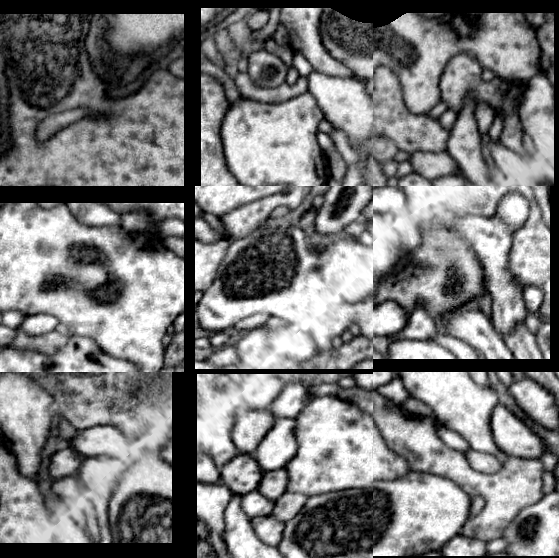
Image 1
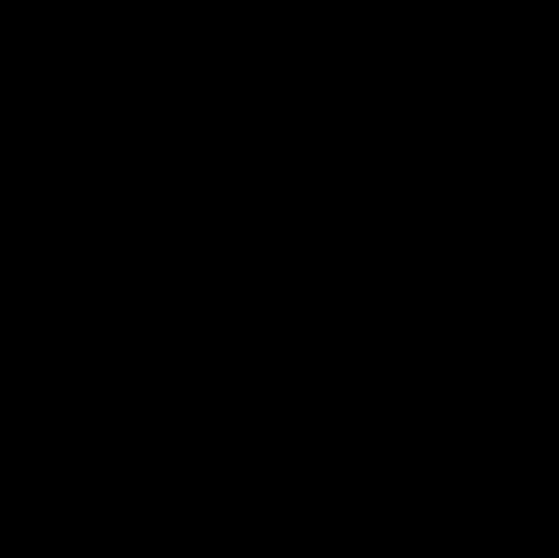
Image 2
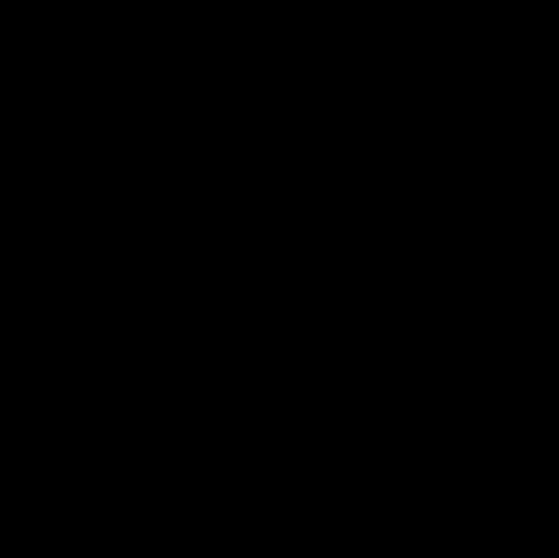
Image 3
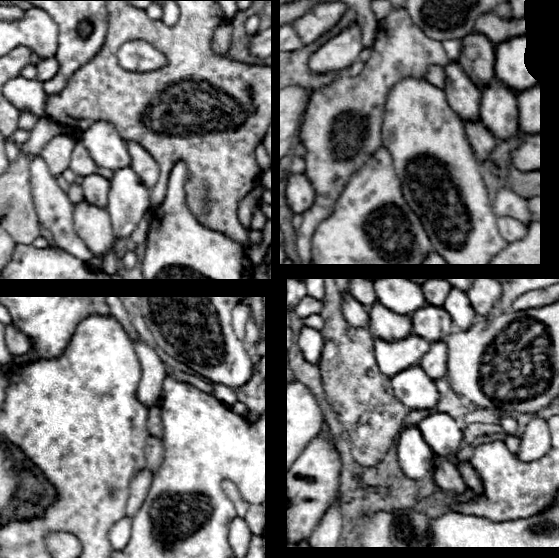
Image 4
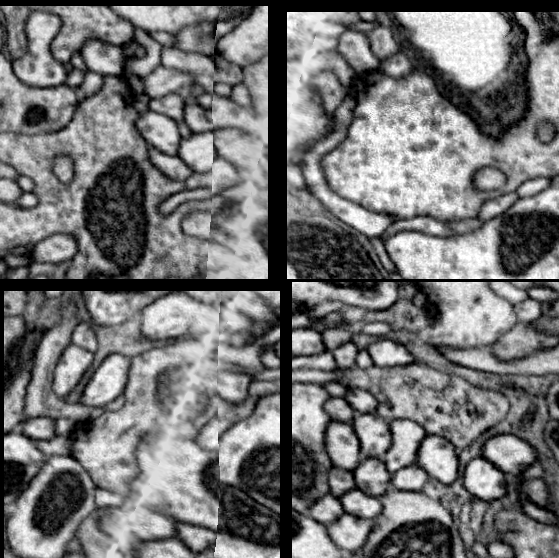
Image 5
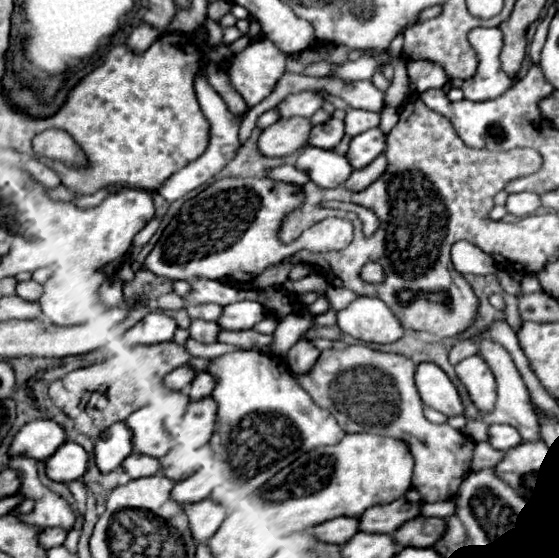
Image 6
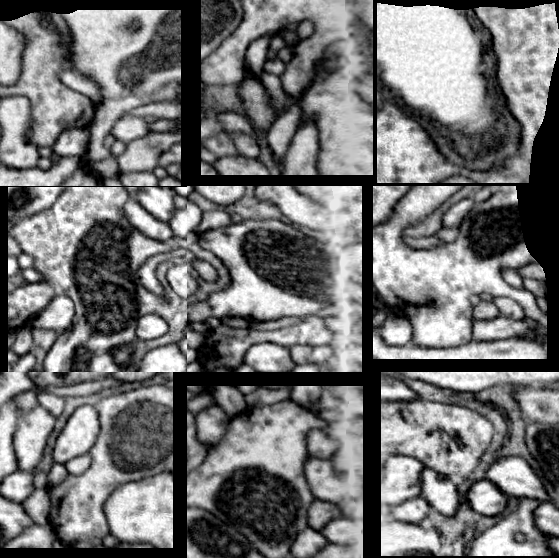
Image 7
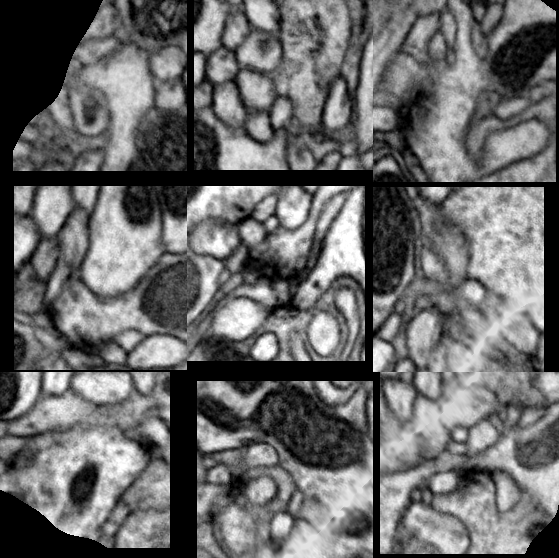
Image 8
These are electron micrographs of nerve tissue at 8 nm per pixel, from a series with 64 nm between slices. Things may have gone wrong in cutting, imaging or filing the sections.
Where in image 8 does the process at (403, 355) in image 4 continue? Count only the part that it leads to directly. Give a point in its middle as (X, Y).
(259, 51)

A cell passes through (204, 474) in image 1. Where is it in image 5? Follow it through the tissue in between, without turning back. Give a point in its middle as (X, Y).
(412, 478)

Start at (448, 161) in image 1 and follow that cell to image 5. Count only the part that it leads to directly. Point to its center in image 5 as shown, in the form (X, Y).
(164, 82)

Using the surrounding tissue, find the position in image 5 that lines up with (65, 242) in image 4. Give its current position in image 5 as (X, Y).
(243, 114)

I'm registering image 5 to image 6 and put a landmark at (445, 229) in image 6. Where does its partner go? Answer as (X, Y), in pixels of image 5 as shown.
(87, 216)

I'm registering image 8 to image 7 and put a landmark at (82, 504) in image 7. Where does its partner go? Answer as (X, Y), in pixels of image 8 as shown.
(97, 322)

